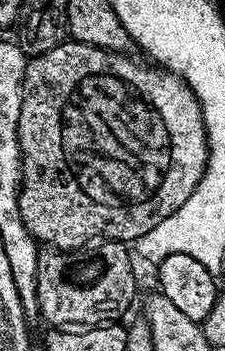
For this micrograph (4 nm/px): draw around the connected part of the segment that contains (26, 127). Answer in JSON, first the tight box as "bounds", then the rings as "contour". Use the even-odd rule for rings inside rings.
{"bounds":[18,39,207,249],"contour":[[[67,39],[62,44],[52,47],[52,51],[44,51],[44,55],[29,58],[26,62],[18,124],[18,142],[22,152],[22,186],[18,198],[24,227],[28,227],[35,241],[43,246],[55,249],[80,249],[87,243],[94,243],[99,239],[123,243],[137,242],[138,237],[148,235],[148,231],[152,231],[156,223],[164,223],[164,219],[168,219],[168,215],[176,212],[184,203],[184,199],[192,195],[194,188],[202,184],[207,155],[202,104],[181,77],[161,67],[155,67],[145,60],[142,62],[133,61],[134,59],[133,56],[124,53],[113,53],[95,45],[85,45]]]}

